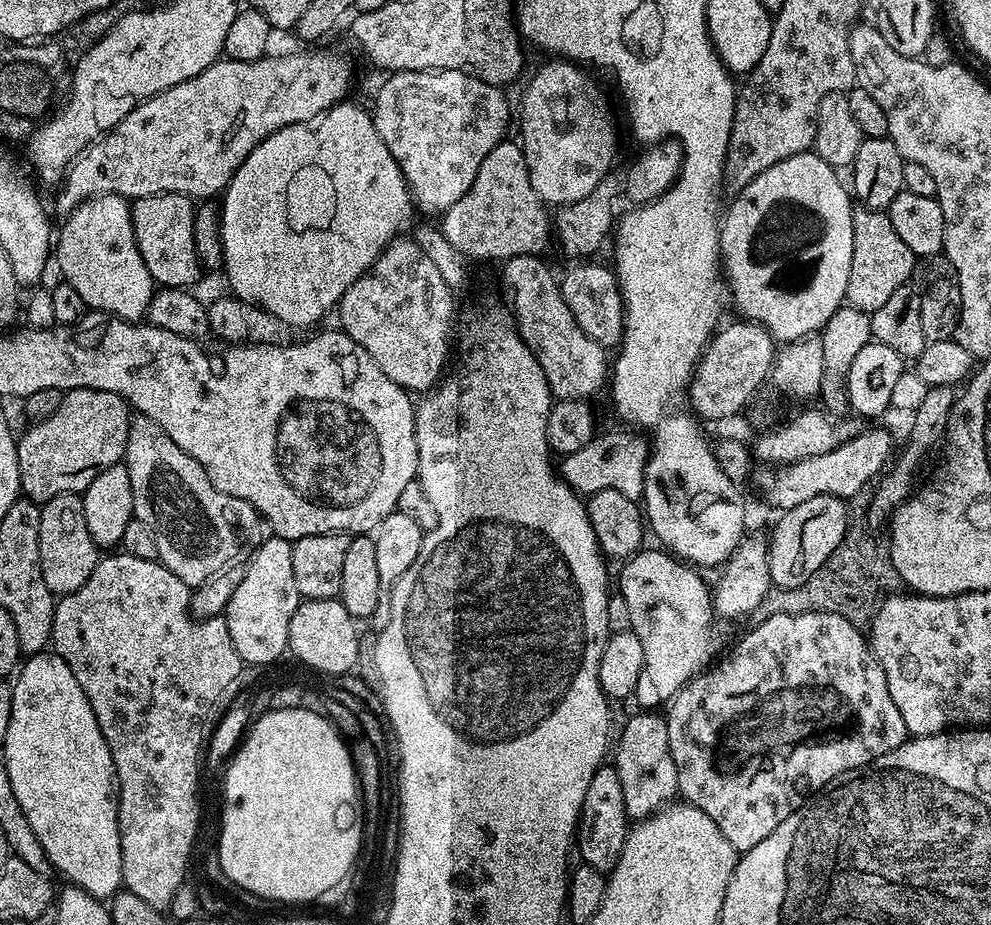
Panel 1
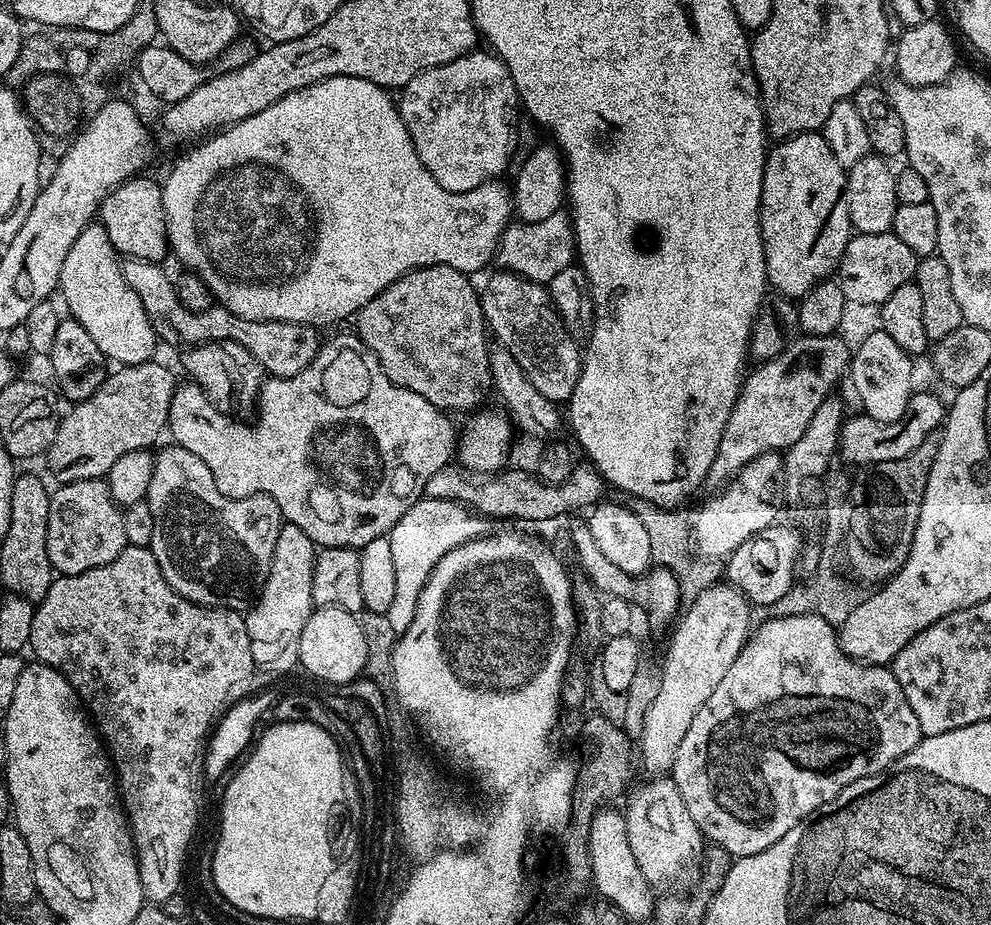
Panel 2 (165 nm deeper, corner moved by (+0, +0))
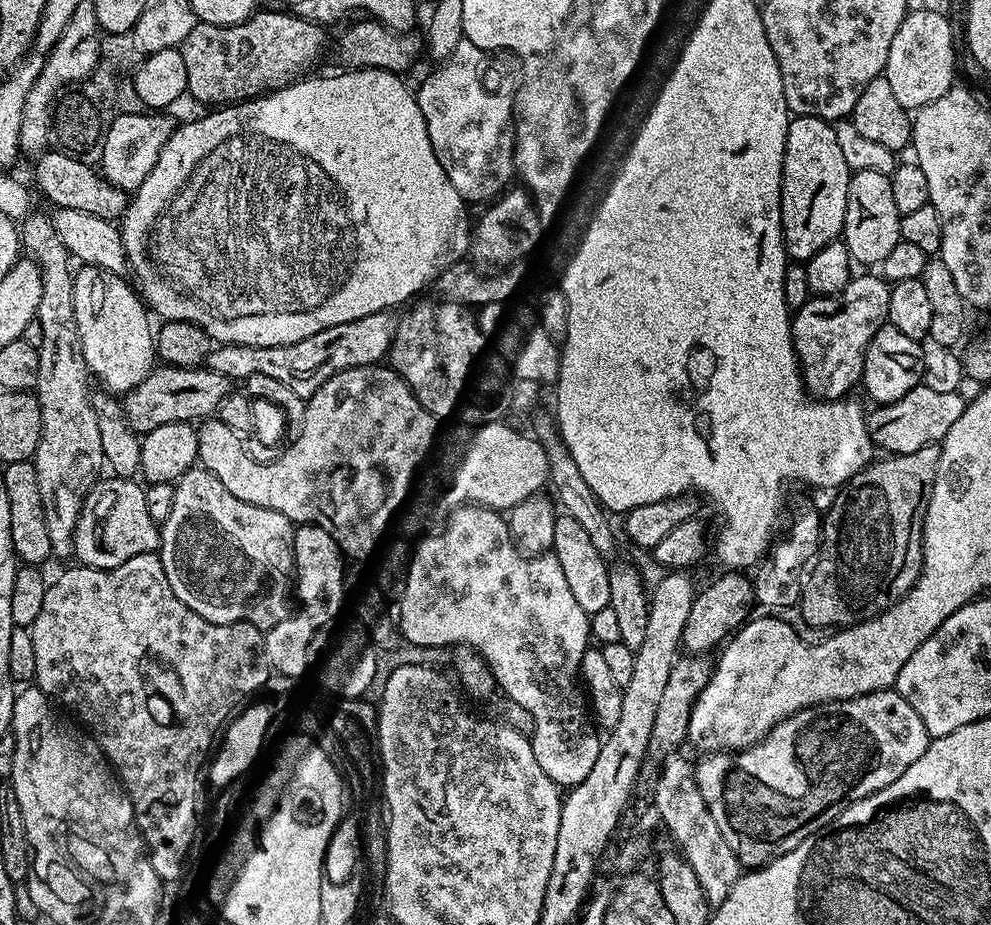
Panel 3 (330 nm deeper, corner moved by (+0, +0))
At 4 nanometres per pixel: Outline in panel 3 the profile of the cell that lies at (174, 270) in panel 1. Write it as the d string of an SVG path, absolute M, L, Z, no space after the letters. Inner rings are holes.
M45 150L35 157L36 184L40 192L56 208L86 210L86 214L98 214L103 220L119 221L128 208L129 193L114 186L95 167L83 164L83 159L63 150Z

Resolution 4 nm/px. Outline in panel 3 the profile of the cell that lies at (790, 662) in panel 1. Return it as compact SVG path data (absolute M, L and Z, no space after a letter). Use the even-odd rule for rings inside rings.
M884 688L881 692L804 708L775 724L750 748L701 755L701 760L695 761L694 773L698 790L702 790L702 802L706 802L714 822L718 822L722 838L726 838L741 865L751 870L763 868L771 860L794 850L798 842L827 828L842 810L890 786L894 778L902 778L906 766L922 758L929 739L922 718L914 714L914 706L892 688Z

